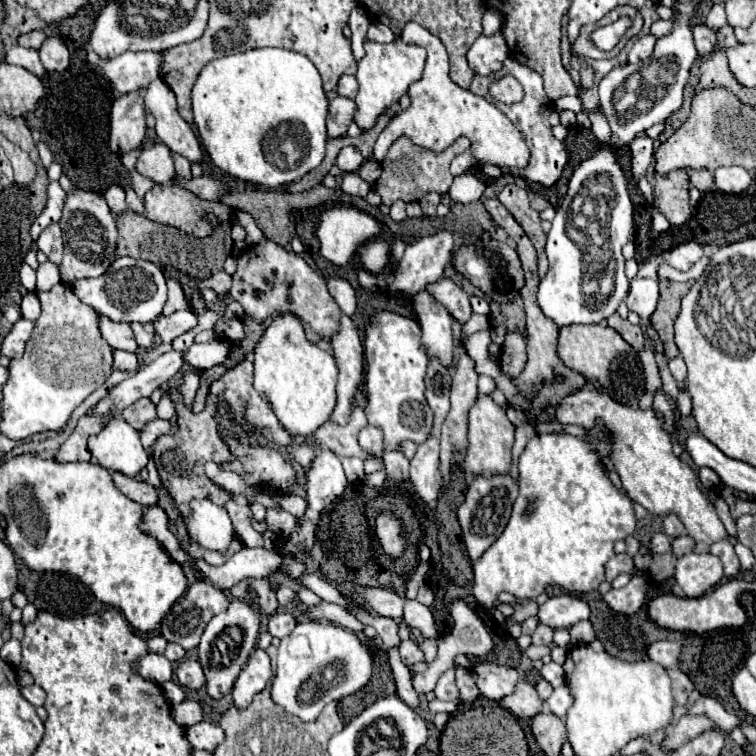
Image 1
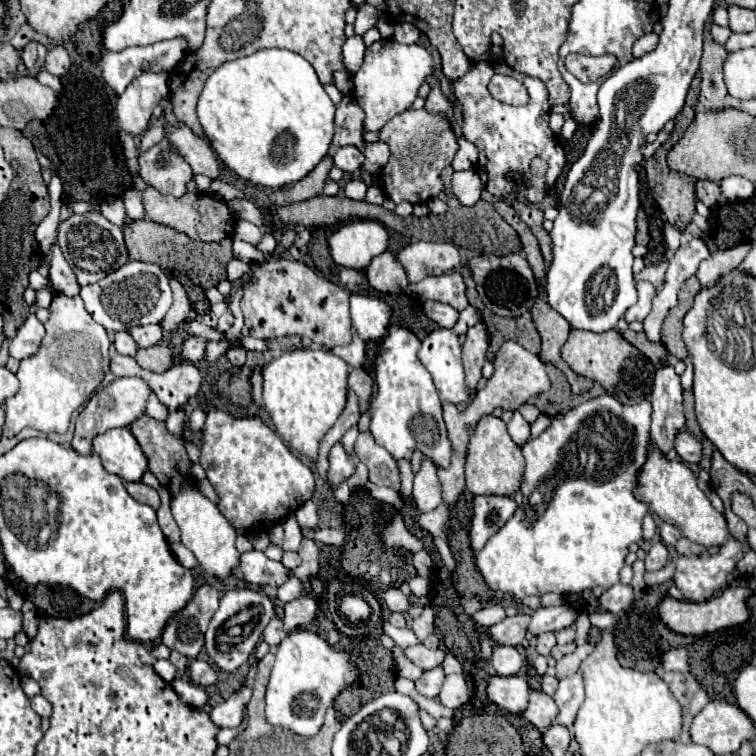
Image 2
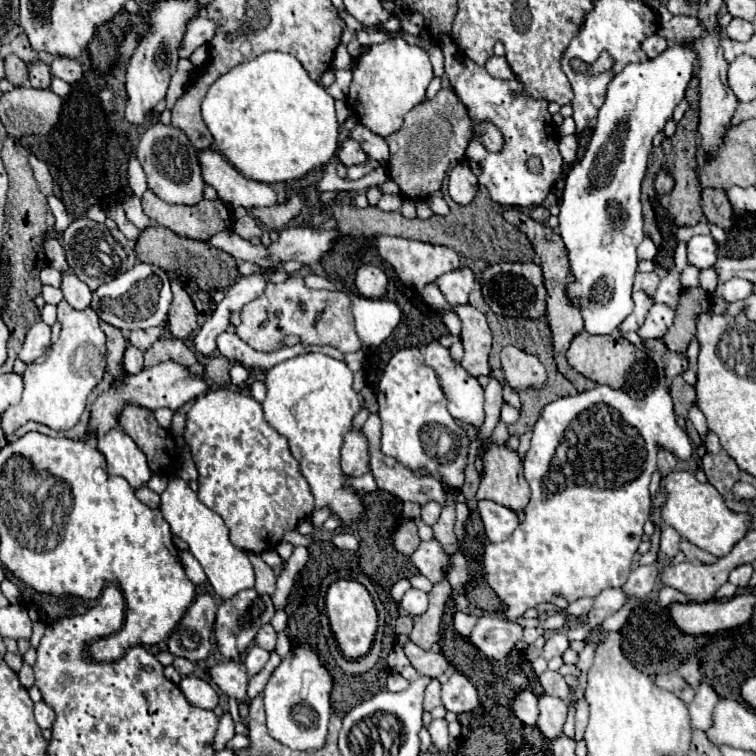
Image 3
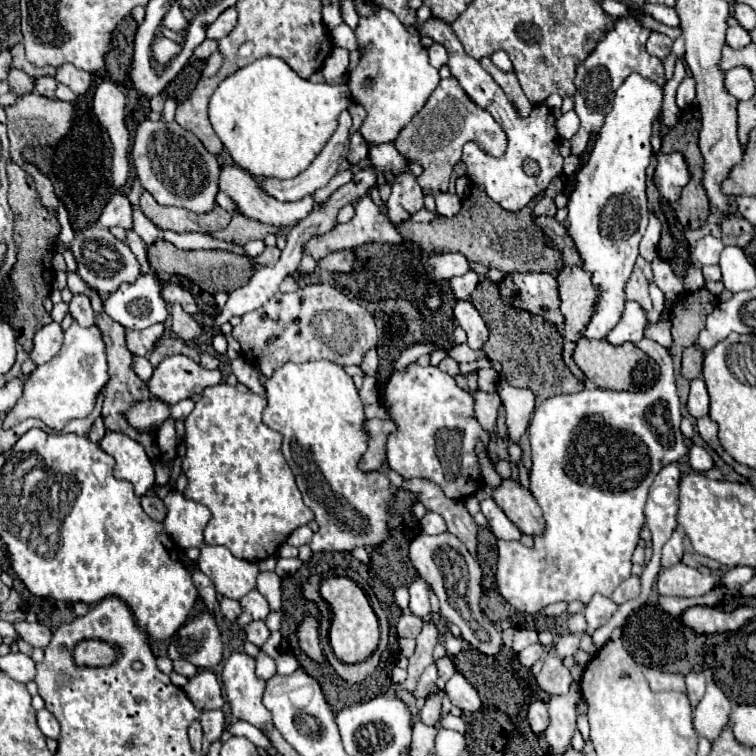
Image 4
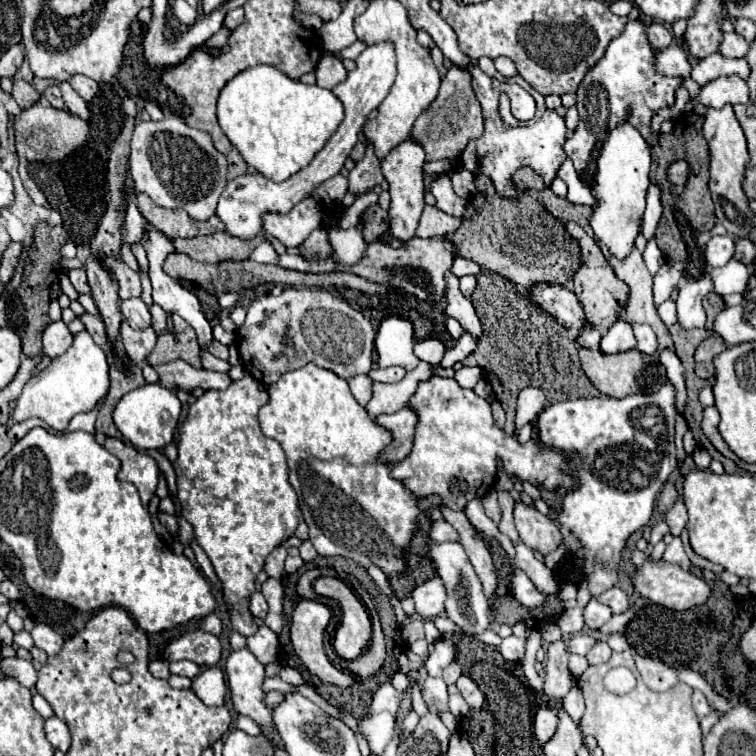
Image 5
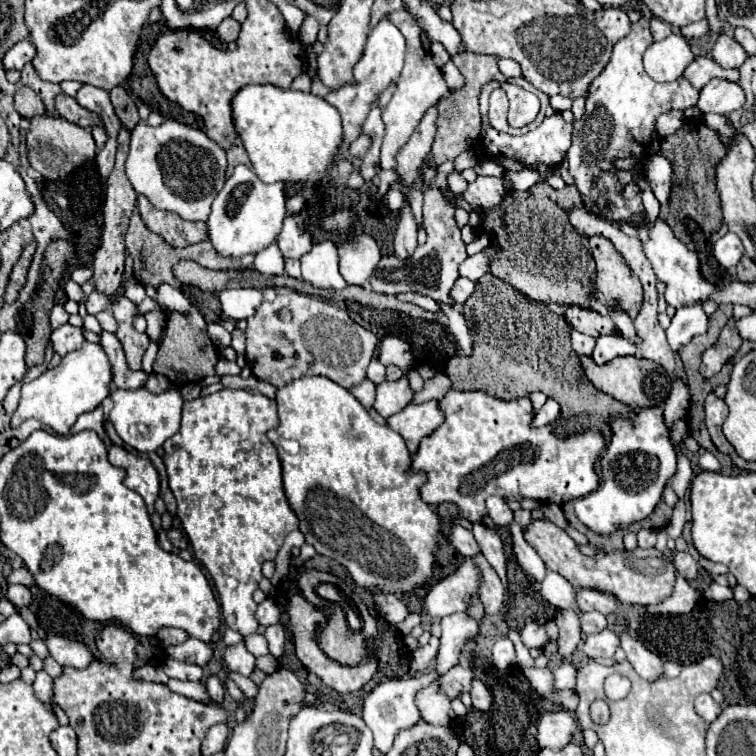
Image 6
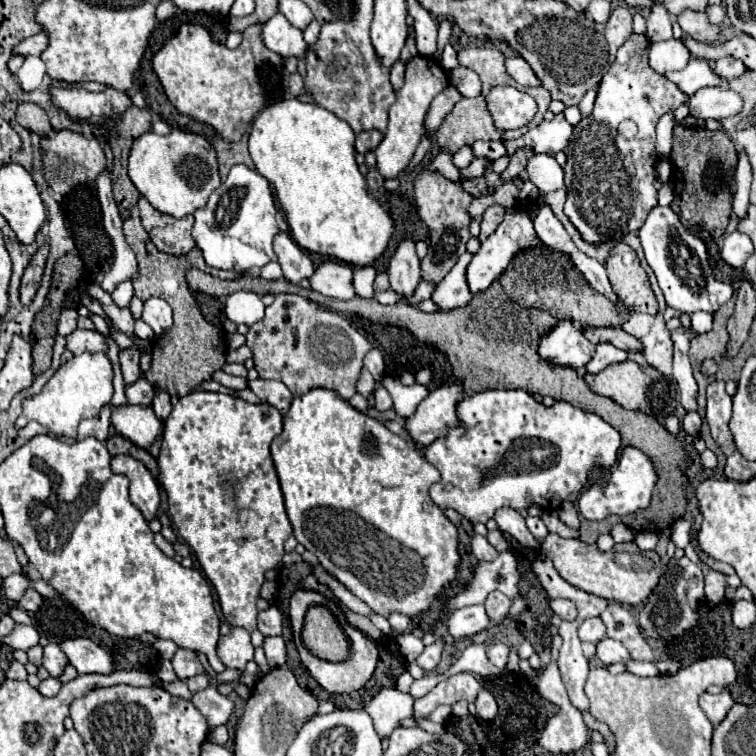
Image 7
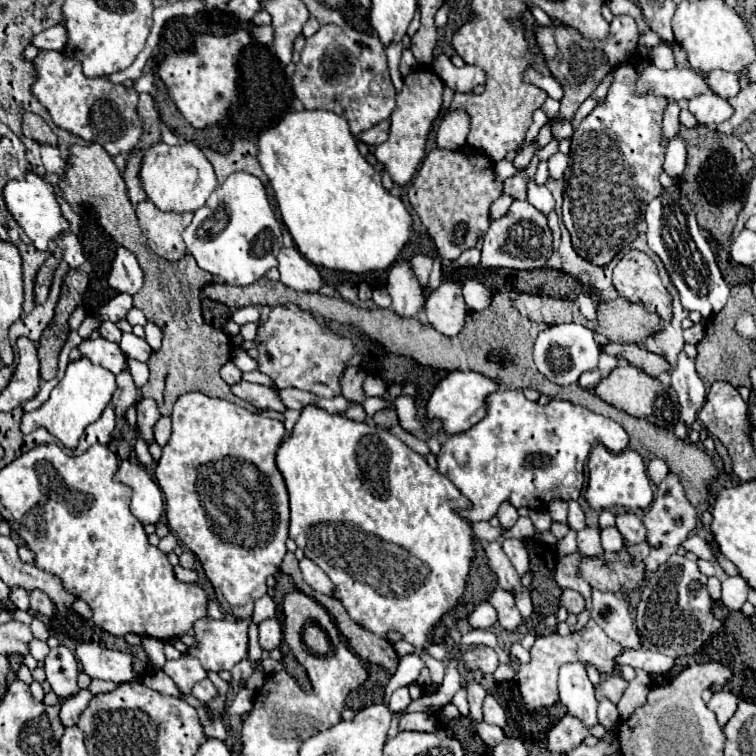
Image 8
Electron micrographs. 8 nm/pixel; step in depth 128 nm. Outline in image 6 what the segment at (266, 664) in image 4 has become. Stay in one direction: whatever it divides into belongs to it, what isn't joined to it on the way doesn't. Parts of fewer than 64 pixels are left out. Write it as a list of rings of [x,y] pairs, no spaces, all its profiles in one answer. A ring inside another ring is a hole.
[[[250,634],[244,640],[246,640],[246,648],[254,656],[266,656],[268,654],[268,642],[266,642],[266,638],[262,634]]]

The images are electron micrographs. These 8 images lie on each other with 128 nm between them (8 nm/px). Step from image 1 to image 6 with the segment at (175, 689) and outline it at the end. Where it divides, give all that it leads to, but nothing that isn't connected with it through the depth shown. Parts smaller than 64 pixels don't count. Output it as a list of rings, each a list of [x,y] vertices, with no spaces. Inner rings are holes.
[[[213,675],[205,679],[204,684],[209,696],[217,703],[222,704],[226,691],[223,681]]]

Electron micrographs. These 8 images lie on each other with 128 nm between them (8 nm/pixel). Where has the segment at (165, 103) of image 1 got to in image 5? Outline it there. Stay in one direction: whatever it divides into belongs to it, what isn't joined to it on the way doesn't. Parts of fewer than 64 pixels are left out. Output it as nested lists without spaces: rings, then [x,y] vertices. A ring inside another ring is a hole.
[[[304,198],[296,204],[286,216],[284,214],[266,214],[264,230],[280,240],[286,248],[298,248],[314,228],[320,226],[322,210],[314,198]]]

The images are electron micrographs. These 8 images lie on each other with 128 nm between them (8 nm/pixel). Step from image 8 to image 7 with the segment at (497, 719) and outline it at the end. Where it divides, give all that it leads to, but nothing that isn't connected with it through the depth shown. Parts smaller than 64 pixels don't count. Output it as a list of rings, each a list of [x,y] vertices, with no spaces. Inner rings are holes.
[[[482,690],[476,698],[476,710],[478,710],[478,716],[486,722],[494,720],[494,716],[498,714],[498,704],[494,700],[494,696],[488,692],[488,690]]]

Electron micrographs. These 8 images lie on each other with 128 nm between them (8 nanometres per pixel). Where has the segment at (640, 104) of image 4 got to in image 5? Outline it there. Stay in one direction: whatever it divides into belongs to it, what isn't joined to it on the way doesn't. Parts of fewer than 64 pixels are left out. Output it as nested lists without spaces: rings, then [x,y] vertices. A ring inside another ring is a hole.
[[[628,122],[620,124],[612,130],[604,142],[604,148],[598,158],[598,170],[594,176],[594,198],[598,206],[594,206],[594,214],[590,220],[594,238],[608,248],[610,254],[618,258],[626,258],[632,250],[632,244],[640,230],[640,218],[646,206],[646,190],[648,190],[648,172],[650,172],[650,146],[638,134],[634,126]],[[584,328],[578,338],[576,338],[576,344],[582,346],[582,348],[598,348],[600,344],[600,332],[596,332],[594,328]]]

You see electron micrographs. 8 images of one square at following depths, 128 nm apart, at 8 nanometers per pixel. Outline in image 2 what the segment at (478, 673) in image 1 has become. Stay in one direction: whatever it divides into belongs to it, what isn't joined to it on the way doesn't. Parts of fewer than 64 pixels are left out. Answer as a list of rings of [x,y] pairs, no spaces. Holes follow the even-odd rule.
[[[492,676],[488,682],[488,698],[512,714],[524,714],[528,692],[528,682],[520,676]]]

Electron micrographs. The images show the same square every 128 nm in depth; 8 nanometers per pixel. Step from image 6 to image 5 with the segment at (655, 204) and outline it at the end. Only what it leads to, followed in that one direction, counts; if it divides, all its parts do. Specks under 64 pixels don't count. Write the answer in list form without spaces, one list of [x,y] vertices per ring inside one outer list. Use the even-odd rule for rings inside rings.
[[[650,238],[650,240],[646,242],[646,248],[644,248],[644,262],[646,262],[646,266],[648,266],[648,270],[650,270],[652,274],[656,274],[658,268],[664,264],[664,256],[662,256],[660,248],[656,246],[656,238]]]

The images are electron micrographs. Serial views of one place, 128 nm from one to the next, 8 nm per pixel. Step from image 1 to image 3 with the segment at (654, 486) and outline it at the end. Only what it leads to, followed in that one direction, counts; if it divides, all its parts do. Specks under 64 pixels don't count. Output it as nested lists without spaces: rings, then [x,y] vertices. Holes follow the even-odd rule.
[[[670,472],[664,478],[664,490],[668,494],[666,506],[662,508],[662,518],[668,526],[678,530],[698,548],[722,558],[736,542],[740,542],[748,532],[748,518],[744,514],[728,510],[722,494],[708,482],[700,484],[690,472]]]

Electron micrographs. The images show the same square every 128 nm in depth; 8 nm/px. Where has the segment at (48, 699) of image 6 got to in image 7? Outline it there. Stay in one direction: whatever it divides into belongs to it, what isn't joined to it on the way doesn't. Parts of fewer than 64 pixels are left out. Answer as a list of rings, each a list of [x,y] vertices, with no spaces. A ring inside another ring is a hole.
[[[48,677],[41,681],[38,690],[43,696],[52,697],[59,692],[61,685],[62,684],[58,680]]]

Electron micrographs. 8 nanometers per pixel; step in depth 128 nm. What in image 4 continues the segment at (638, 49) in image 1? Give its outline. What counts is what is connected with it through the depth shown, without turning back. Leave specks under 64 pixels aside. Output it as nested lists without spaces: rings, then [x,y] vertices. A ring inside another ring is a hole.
[[[652,32],[648,42],[646,42],[646,48],[652,56],[660,58],[660,60],[666,60],[670,56],[670,48],[672,48],[672,40],[666,36],[666,34],[660,34],[660,32]]]

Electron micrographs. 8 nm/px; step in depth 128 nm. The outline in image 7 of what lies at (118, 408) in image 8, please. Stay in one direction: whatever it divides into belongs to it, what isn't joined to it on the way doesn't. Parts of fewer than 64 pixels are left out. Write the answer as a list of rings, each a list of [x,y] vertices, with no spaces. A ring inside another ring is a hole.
[[[120,350],[120,366],[122,366],[122,376],[124,384],[134,384],[140,376],[140,354],[136,350]]]

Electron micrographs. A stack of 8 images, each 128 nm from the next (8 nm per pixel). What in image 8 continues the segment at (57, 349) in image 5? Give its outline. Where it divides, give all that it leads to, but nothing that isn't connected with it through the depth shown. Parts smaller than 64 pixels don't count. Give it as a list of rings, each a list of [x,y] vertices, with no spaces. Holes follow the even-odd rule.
[[[104,338],[98,340],[84,340],[80,344],[80,352],[92,362],[92,364],[100,364],[106,370],[110,370],[112,374],[120,374],[128,370],[128,360],[122,354],[120,346],[114,342],[108,342]]]

